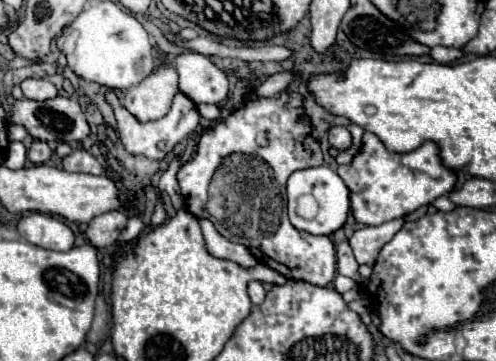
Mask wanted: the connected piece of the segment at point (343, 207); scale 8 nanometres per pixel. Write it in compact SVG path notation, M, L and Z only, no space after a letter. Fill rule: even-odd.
M318 166L318 168L306 168L306 170L296 170L290 178L288 178L288 214L290 214L290 222L298 228L298 230L306 230L310 234L334 234L338 228L342 228L342 224L346 222L348 214L350 214L350 200L348 200L348 188L342 182L342 178L328 166ZM302 194L312 194L318 202L318 214L312 220L304 220L296 214L296 202Z

